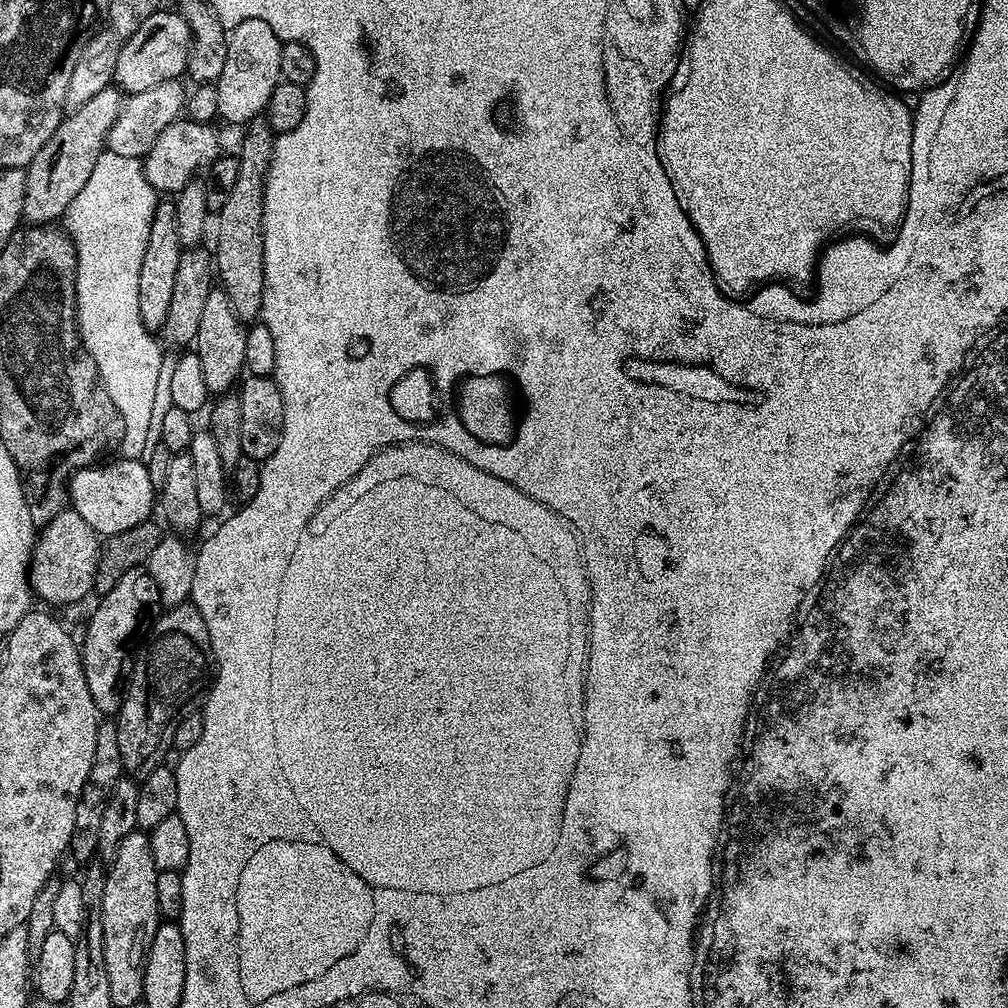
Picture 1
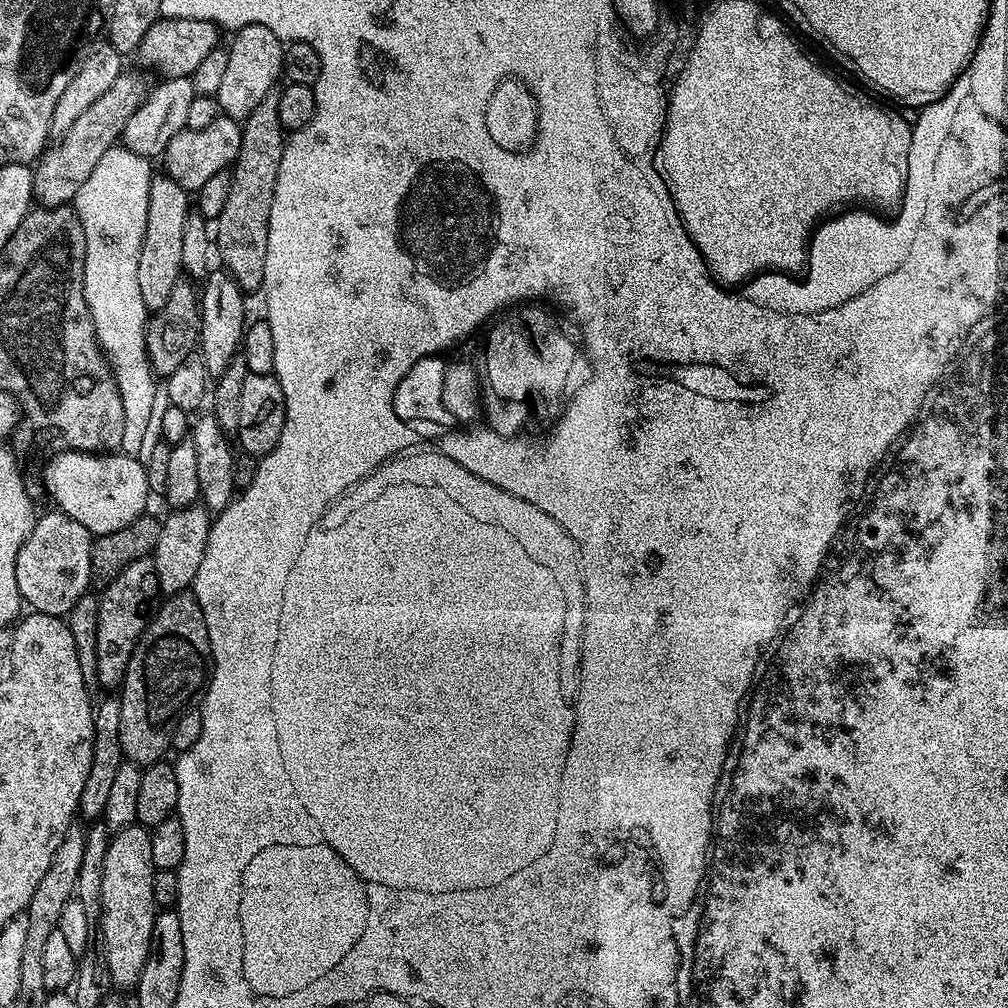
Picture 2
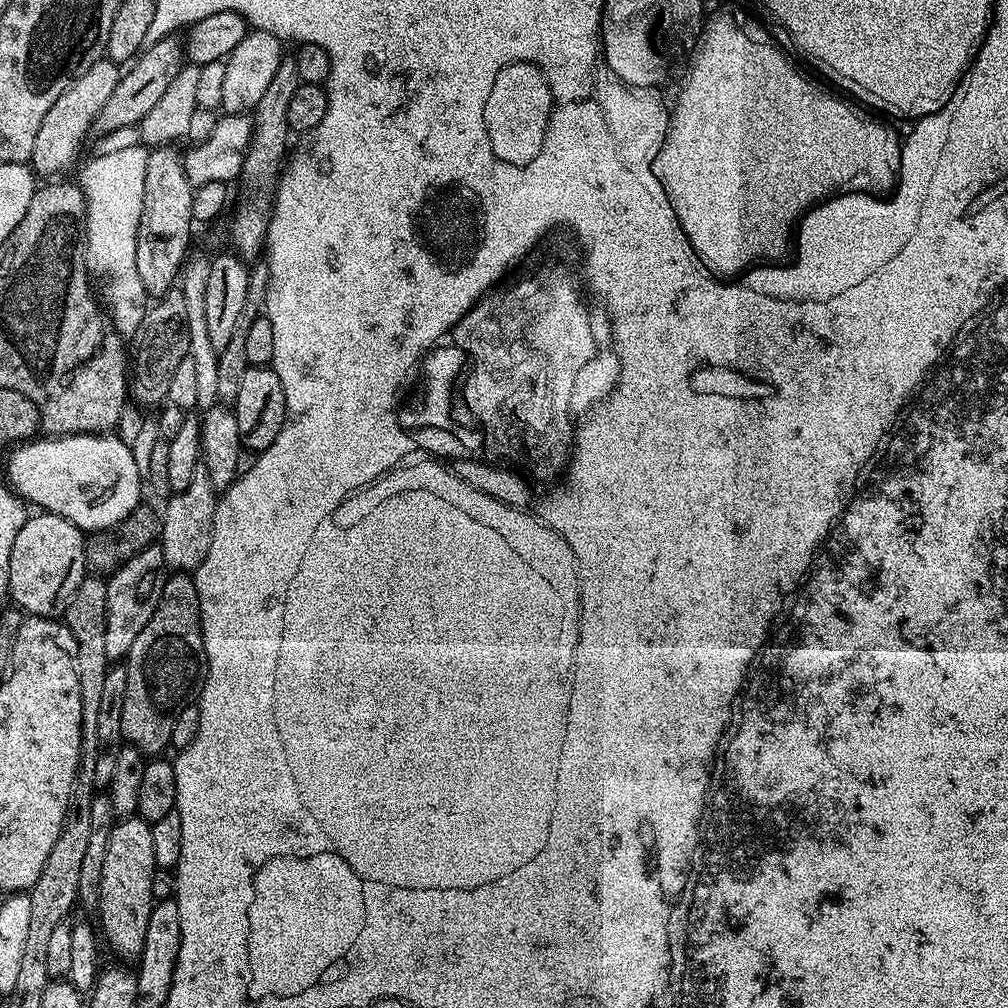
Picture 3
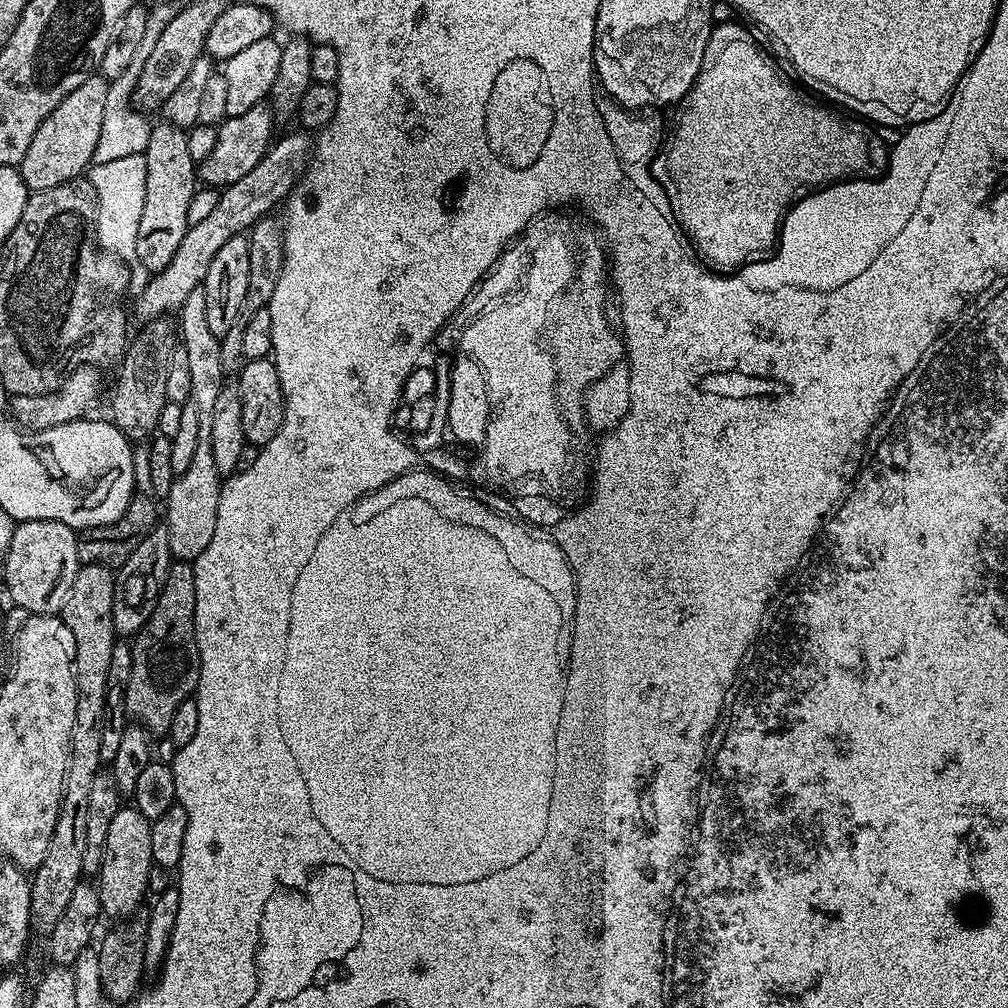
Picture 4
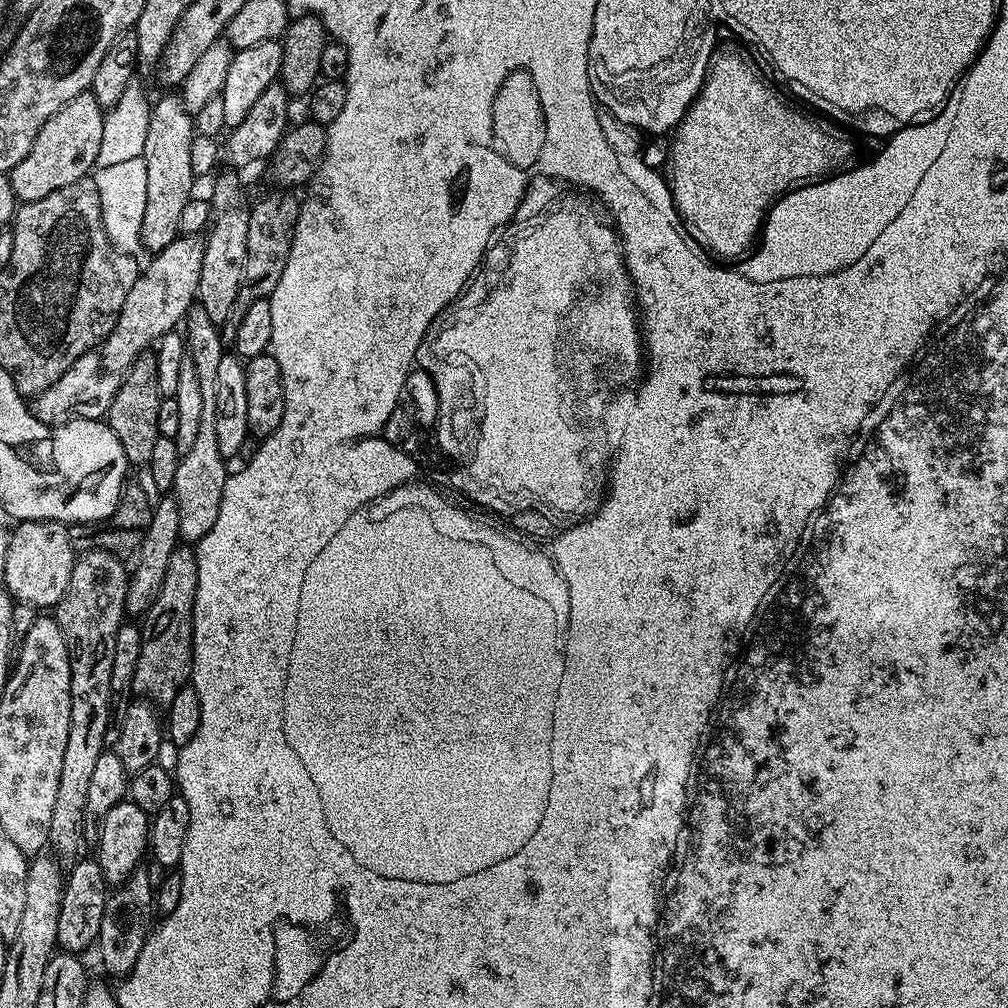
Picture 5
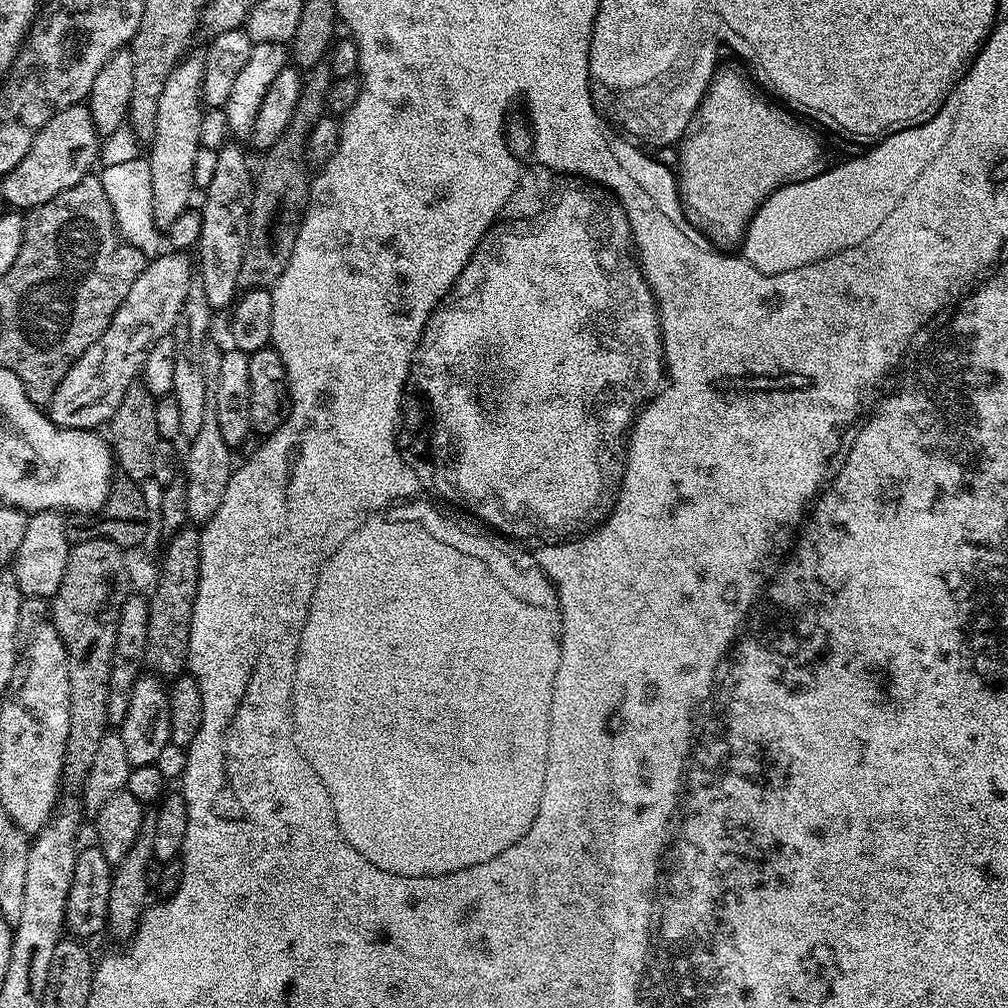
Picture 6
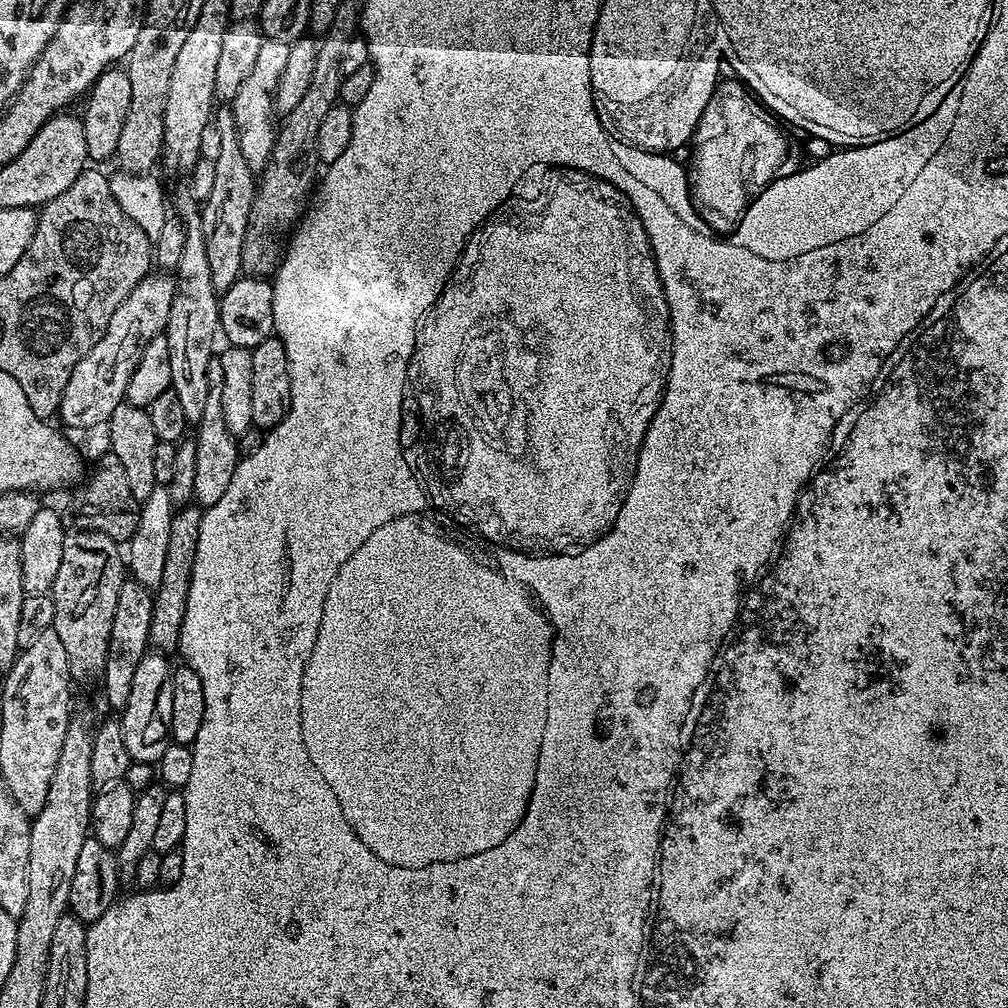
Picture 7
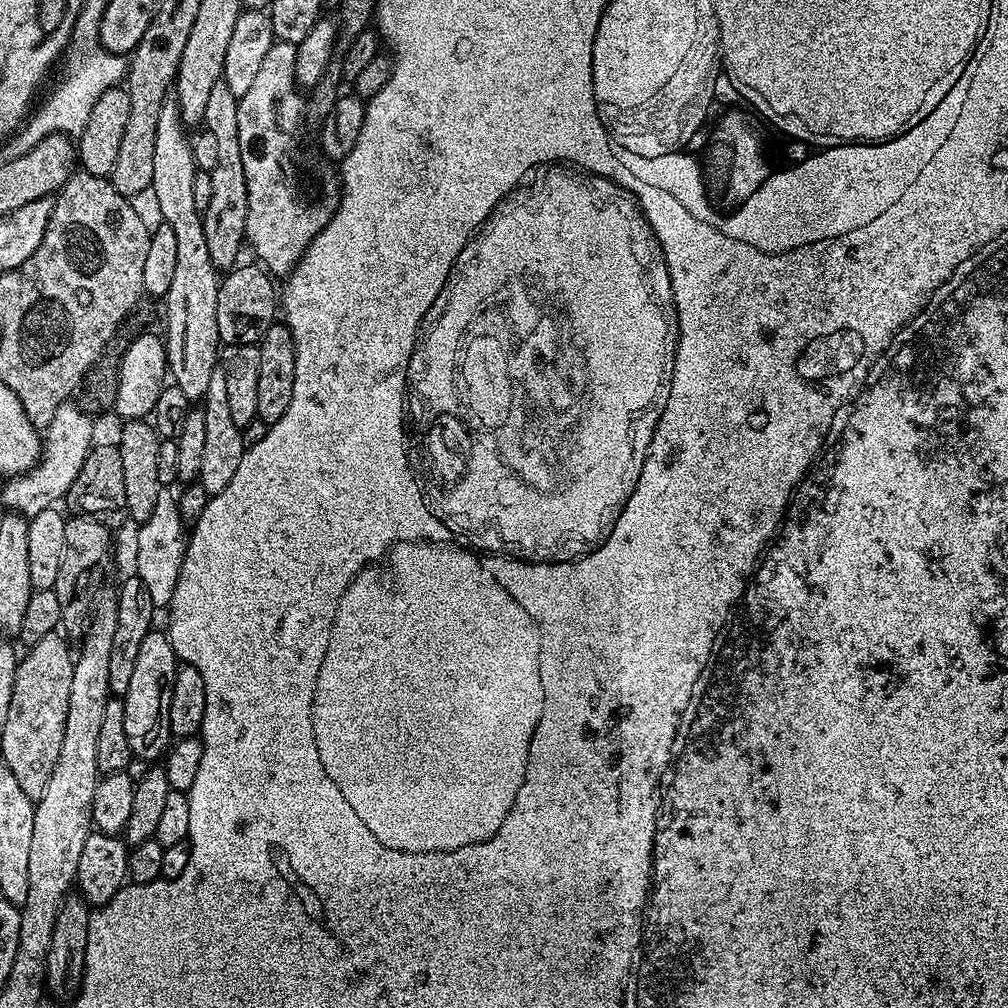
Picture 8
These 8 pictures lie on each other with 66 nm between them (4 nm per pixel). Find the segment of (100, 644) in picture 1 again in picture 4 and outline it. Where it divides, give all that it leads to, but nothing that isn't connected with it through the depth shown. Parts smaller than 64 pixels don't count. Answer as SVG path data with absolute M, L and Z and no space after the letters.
M157 526L154 530L150 530L150 534L141 538L138 546L134 546L134 550L126 558L124 565L115 569L116 585L114 586L112 617L117 637L132 638L144 629L150 614L154 614L158 594L166 582L168 568L173 562L168 529Z

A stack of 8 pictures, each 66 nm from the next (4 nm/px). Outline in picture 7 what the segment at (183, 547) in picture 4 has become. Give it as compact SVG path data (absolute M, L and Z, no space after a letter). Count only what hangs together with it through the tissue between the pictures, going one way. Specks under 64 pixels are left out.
M218 358L210 362L210 395L206 401L206 414L195 425L194 432L198 458L194 458L192 499L205 509L214 506L214 502L222 502L222 494L230 490L230 482L236 479L236 463L242 458L242 452L236 449L237 437L226 430L226 418L222 418L222 362Z

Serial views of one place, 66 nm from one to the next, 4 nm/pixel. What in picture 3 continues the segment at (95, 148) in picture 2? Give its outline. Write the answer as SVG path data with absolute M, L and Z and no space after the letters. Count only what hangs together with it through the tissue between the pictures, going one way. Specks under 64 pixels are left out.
M165 34L160 42L152 43L149 48L143 49L135 63L121 75L118 86L114 86L114 94L110 94L110 99L106 101L106 106L102 106L94 125L95 131L105 134L118 130L120 127L139 125L140 120L146 118L146 114L150 114L150 110L154 110L154 106L158 106L162 94L166 94L170 82L174 82L174 78L178 78L185 63L185 45L181 41L179 44L171 34Z

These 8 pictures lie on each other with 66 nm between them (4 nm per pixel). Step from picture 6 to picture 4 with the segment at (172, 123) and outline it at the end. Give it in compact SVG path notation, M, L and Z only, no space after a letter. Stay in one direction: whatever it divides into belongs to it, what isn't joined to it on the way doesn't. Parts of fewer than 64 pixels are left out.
M159 123L151 125L149 144L143 152L146 160L146 190L136 243L136 264L148 274L161 272L170 266L170 258L174 258L182 238L186 238L188 233L190 225L186 210L198 187L198 164L190 156L187 131L176 124Z

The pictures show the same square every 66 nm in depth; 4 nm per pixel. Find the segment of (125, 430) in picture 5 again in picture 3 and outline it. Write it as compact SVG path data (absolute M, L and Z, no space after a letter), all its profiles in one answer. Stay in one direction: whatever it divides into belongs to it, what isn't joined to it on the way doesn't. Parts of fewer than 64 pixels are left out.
M173 290L159 297L145 311L142 322L138 330L130 338L130 396L140 404L156 404L160 406L167 401L170 382L174 375L174 370L178 370L178 365L188 359L190 350L190 330L186 324L186 298L183 291Z

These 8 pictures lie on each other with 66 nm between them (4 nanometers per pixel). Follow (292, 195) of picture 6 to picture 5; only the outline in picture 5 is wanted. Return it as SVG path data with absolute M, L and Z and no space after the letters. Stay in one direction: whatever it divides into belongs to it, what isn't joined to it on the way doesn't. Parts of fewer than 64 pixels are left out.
M272 190L256 205L251 205L248 213L248 229L246 230L246 266L242 266L242 282L238 290L238 298L234 302L232 316L226 318L222 328L225 333L235 334L238 326L242 326L242 314L250 310L256 300L272 297L274 290L282 278L282 270L286 270L286 262L290 258L290 246L294 242L294 226L298 222L300 200L292 197L288 190Z

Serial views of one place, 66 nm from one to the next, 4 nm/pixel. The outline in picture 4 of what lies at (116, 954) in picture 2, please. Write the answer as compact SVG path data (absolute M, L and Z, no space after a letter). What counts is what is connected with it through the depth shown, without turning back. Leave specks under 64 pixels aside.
M121 806L118 814L114 814L106 834L106 850L102 854L102 866L98 873L100 906L105 917L131 917L144 896L149 895L148 879L153 865L150 854L151 829L152 821L147 820L134 806Z

